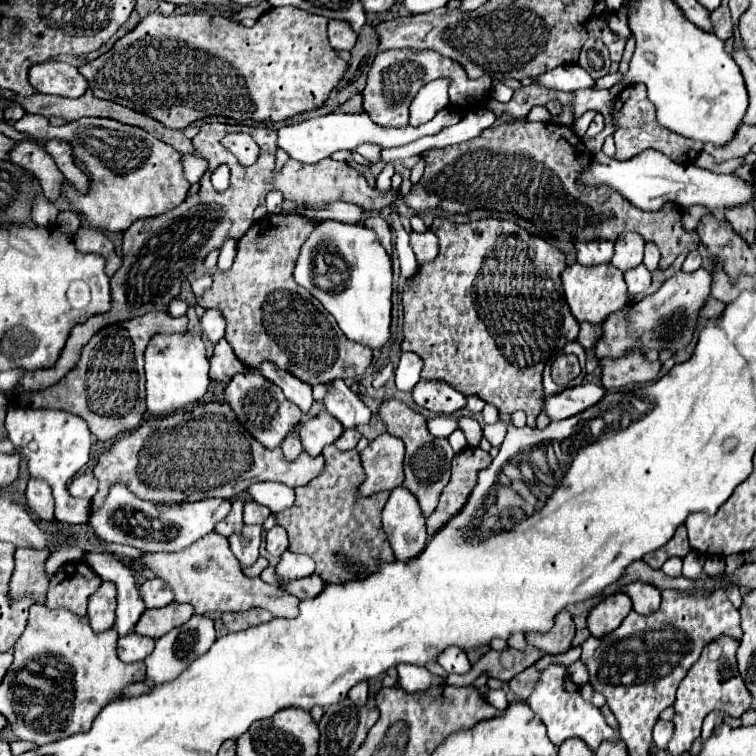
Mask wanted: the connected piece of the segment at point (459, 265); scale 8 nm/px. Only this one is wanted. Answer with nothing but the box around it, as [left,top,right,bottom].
[402,217,578,427]

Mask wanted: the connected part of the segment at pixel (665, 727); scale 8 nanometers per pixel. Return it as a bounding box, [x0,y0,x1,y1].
[653,719,674,749]

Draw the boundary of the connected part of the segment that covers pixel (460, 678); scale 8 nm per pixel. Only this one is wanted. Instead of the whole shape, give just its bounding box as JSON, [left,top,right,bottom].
[446,647,540,687]

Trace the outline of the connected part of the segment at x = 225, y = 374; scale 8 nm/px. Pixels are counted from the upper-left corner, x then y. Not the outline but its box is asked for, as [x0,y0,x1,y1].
[210,338,246,383]

